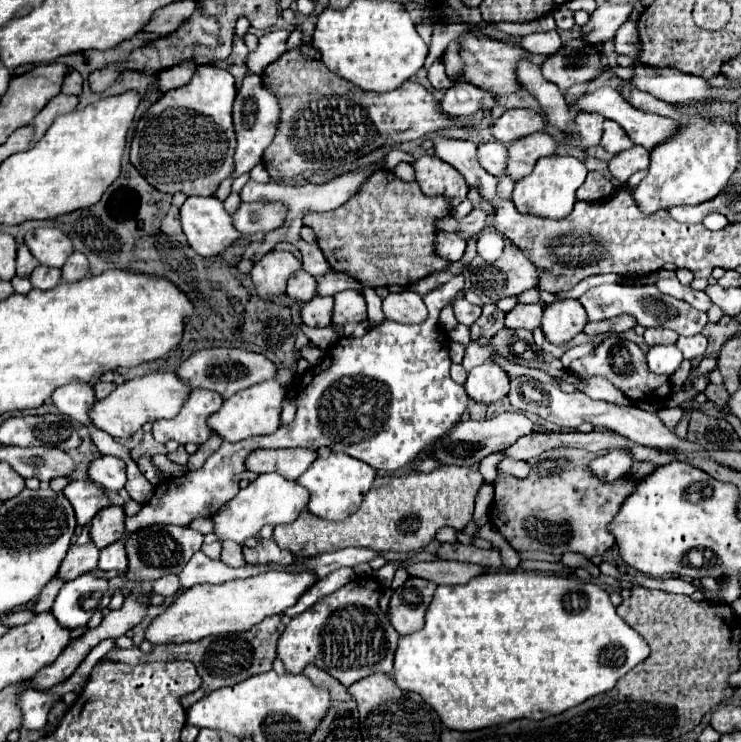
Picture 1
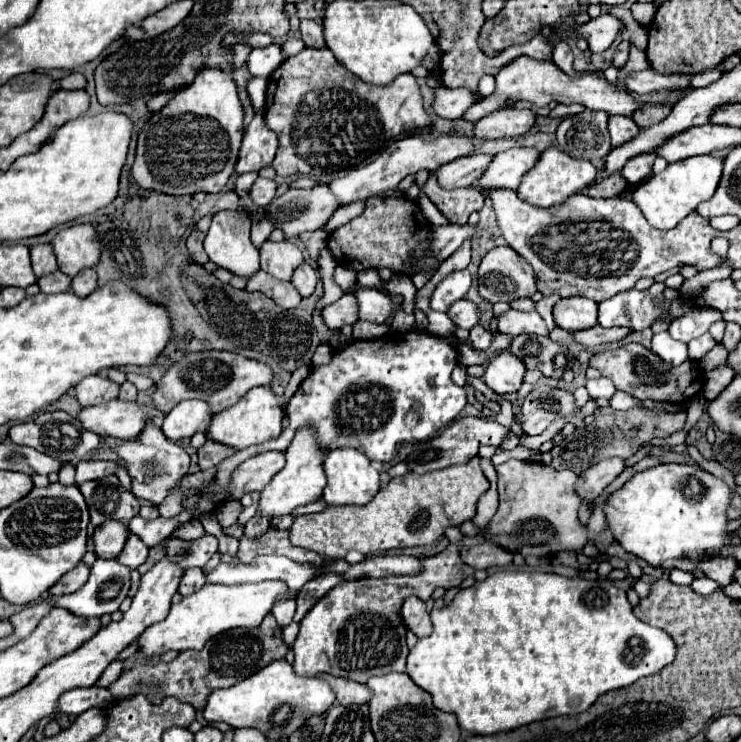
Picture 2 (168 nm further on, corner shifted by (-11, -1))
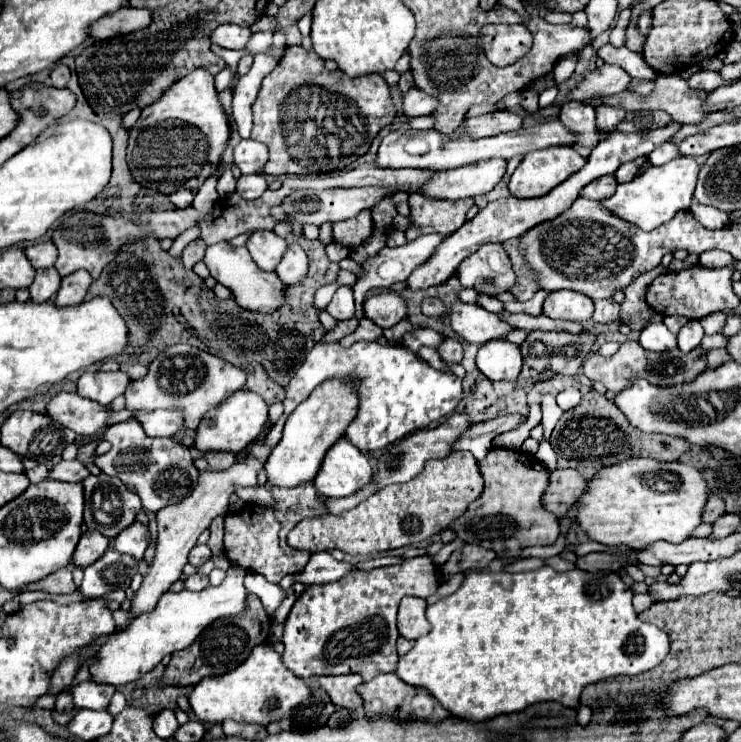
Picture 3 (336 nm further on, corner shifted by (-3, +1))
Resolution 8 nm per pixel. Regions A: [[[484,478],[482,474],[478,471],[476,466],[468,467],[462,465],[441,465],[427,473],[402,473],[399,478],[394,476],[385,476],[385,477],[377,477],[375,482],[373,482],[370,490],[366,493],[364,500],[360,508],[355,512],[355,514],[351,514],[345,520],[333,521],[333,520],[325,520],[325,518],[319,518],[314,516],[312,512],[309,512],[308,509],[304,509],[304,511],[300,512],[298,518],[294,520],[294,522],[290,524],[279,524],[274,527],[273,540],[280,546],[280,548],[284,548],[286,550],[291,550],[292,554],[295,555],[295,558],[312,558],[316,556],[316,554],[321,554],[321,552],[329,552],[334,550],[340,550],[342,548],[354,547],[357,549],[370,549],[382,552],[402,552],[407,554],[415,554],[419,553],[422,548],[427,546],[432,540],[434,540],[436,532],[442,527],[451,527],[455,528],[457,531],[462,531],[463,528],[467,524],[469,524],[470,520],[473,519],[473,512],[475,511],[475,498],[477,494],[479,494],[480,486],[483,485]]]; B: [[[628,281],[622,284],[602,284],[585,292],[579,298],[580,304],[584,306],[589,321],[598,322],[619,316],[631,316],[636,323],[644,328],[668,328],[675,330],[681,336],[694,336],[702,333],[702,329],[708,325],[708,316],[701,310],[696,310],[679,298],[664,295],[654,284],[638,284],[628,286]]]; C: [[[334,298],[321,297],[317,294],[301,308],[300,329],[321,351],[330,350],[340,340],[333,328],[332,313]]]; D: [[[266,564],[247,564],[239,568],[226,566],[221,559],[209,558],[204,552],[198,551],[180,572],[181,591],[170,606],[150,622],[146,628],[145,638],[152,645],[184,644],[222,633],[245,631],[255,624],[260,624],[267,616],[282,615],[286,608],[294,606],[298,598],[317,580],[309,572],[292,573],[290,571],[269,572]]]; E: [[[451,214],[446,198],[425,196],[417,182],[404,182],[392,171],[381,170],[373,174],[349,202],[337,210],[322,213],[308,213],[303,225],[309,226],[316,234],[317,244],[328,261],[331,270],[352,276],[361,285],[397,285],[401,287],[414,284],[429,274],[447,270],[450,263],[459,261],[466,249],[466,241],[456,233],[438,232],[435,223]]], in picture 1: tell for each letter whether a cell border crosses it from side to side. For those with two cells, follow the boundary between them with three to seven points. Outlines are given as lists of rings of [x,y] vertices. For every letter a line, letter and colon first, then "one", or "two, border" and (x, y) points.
A: one
B: one
C: two, border (301, 317), (305, 324), (314, 327), (331, 325)
D: two, border (268, 572), (265, 571), (250, 577), (229, 579), (221, 583), (196, 583), (181, 589)
E: two, border (437, 231), (434, 236), (434, 251), (449, 263)

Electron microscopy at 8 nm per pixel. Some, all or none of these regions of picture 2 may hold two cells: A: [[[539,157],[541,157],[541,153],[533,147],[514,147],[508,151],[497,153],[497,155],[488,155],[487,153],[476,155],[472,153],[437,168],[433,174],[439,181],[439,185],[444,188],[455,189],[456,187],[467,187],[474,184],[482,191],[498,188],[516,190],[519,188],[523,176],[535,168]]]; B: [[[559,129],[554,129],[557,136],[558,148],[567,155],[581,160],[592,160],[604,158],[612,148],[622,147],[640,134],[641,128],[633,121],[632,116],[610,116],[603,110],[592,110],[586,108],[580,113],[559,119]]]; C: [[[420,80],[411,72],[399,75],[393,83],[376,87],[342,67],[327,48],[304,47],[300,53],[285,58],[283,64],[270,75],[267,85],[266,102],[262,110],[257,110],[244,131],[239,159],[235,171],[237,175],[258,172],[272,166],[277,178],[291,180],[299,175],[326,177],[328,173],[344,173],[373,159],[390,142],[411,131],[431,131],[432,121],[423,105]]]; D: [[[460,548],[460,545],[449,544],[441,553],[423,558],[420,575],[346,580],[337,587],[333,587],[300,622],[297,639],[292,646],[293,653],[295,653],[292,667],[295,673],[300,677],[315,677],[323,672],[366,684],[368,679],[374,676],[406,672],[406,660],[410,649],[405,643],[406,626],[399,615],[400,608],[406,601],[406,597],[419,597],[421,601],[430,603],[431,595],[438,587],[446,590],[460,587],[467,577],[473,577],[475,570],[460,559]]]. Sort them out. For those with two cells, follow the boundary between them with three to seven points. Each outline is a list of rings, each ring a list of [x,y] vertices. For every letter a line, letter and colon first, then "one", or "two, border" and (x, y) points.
A: two, border (494, 155), (484, 170), (474, 184)
B: two, border (610, 116), (607, 122), (607, 129), (609, 142), (612, 147)
C: two, border (264, 109), (264, 121), (278, 139), (278, 146), (270, 163), (271, 165)
D: one

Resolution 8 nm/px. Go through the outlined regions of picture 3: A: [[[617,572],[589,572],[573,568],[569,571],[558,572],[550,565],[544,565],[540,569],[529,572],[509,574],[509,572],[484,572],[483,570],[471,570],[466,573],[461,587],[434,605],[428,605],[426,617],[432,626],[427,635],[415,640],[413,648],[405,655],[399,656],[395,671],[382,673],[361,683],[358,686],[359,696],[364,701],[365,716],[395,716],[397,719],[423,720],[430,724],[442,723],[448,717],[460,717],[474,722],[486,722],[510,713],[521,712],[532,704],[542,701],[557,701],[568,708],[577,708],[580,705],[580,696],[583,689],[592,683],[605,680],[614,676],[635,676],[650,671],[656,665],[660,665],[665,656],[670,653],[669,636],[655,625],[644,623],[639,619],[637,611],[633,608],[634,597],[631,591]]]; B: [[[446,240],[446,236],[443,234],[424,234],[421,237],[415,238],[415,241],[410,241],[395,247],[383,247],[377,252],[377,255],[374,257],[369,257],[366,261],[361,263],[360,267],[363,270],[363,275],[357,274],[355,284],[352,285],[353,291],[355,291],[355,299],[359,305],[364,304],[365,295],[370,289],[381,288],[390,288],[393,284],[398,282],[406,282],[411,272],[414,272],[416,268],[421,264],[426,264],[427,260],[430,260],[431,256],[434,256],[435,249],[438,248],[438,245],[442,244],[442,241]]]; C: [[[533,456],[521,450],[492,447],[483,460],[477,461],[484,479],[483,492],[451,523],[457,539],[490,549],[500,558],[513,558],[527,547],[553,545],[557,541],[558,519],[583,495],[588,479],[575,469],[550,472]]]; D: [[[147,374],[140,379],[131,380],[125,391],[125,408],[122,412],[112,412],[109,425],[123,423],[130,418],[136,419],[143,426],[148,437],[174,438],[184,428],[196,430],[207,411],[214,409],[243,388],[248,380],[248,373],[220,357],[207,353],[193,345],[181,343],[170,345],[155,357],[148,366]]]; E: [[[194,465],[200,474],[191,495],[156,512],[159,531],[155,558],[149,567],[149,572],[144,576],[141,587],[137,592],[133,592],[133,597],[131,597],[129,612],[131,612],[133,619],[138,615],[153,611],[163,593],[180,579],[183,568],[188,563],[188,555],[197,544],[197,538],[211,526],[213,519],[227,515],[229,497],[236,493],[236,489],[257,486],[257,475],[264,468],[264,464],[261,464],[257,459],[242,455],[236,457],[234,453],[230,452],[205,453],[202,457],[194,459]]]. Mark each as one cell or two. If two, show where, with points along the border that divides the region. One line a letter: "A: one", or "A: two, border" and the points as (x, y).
A: two, border (394, 671), (404, 682), (414, 686), (422, 686), (450, 715)
B: one
C: two, border (549, 471), (548, 482), (542, 493), (541, 501), (542, 506), (558, 518)
D: two, border (132, 417), (136, 411), (176, 409), (182, 415), (186, 426)
E: two, border (237, 457), (229, 468), (200, 472)

